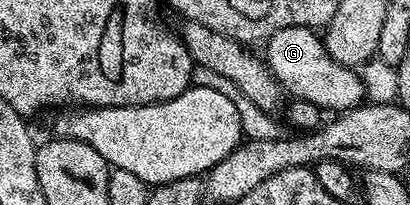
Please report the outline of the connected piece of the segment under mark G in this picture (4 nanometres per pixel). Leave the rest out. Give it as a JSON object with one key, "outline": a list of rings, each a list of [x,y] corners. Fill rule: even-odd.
{"outline":[[[295,25],[279,29],[266,40],[265,48],[268,69],[289,97],[309,100],[321,110],[336,110],[332,112],[350,110],[365,101],[361,75],[353,67],[338,64],[313,27]]]}

